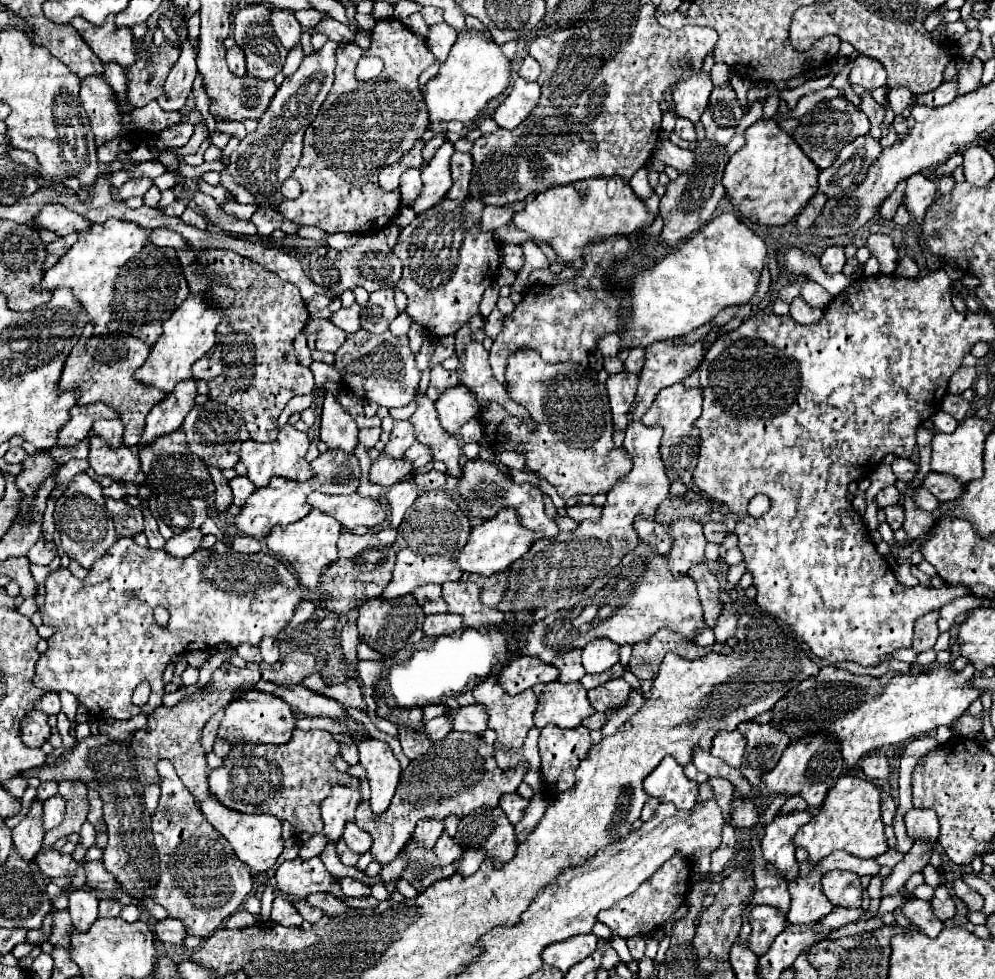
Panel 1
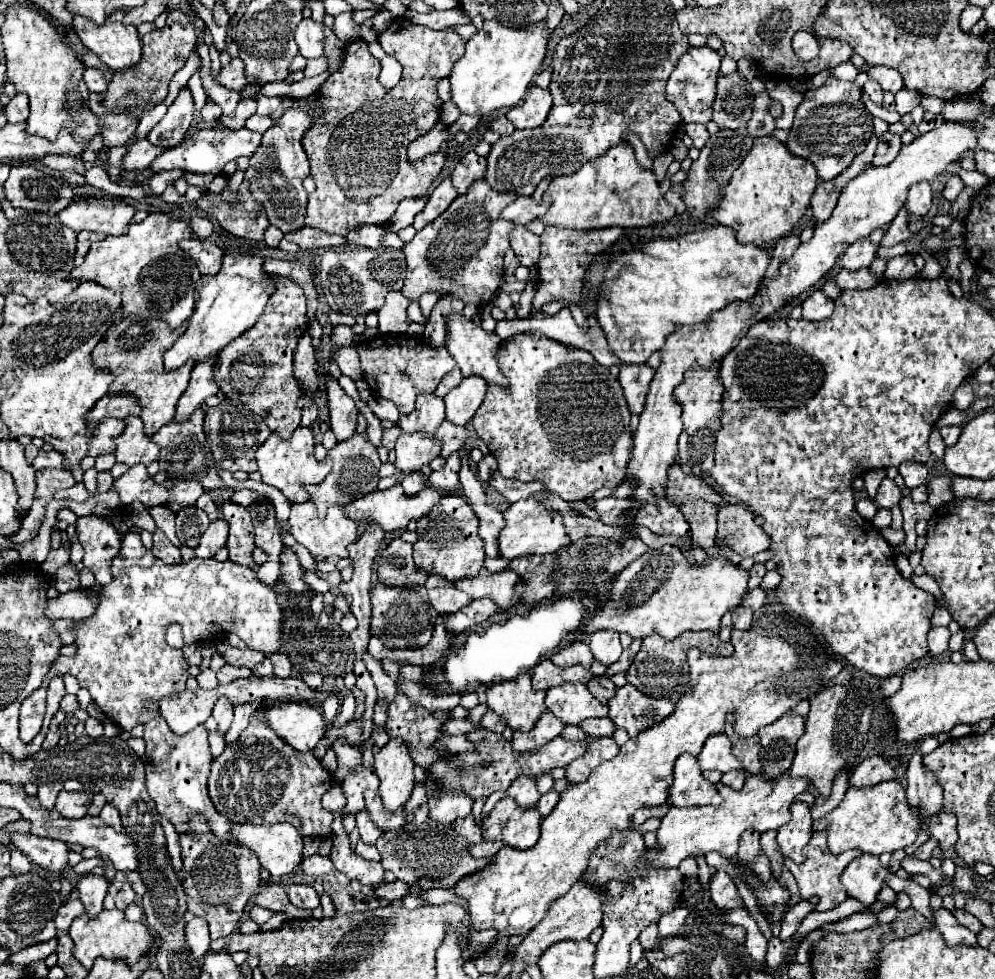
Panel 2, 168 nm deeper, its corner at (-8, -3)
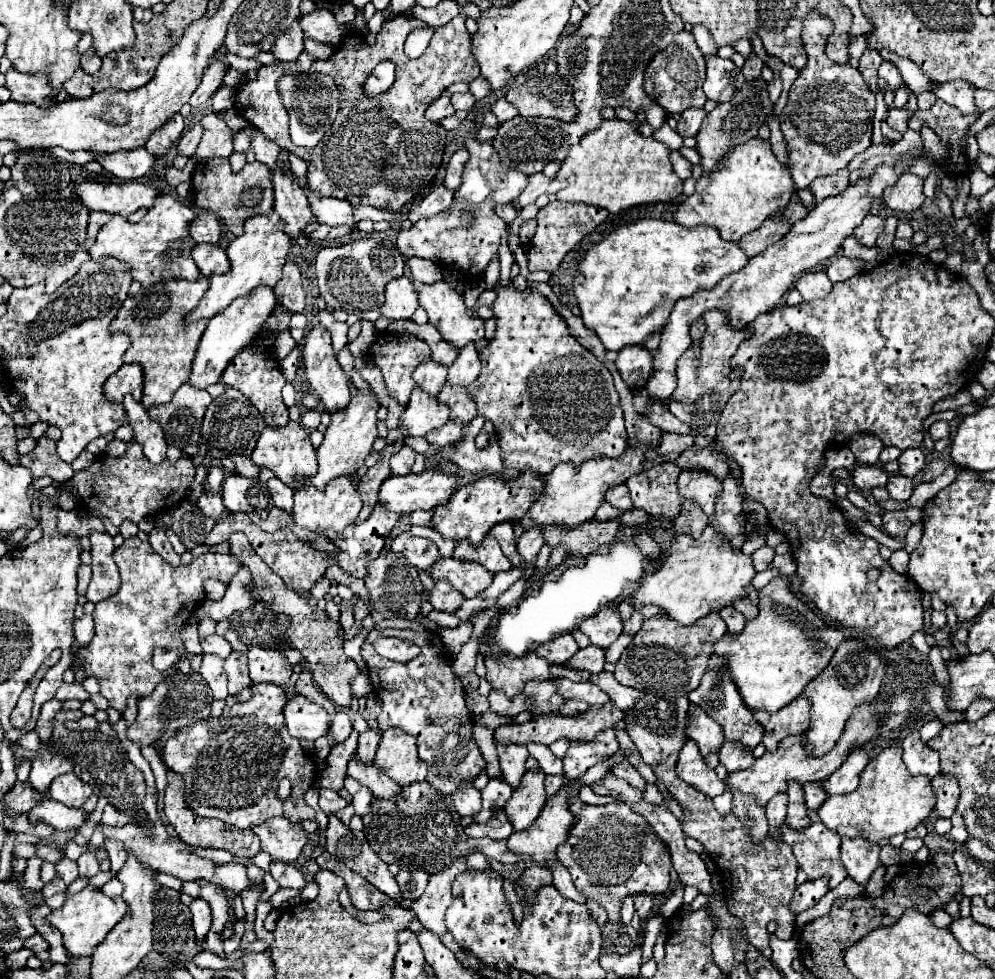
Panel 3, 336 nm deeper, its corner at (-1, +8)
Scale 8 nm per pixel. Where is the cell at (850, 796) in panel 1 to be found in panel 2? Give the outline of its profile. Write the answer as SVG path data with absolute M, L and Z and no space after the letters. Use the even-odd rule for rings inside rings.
M886 780L862 790L848 788L844 800L830 814L814 822L814 830L824 830L828 834L828 848L834 854L846 852L850 848L876 856L882 852L894 852L914 844L920 828L922 816L914 806L910 806L906 790L898 780Z

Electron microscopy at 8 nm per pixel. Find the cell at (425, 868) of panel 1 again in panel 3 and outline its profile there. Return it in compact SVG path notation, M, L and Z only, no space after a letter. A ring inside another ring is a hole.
M427 781L407 785L399 795L391 799L373 801L367 817L363 817L363 823L365 837L371 849L385 863L395 863L407 871L421 869L429 875L439 873L439 869L447 869L451 861L459 857L469 857L477 851L485 853L487 859L495 859L505 865L519 861L519 857L507 849L505 841L467 837L459 821L459 813L455 813L455 807L451 805L451 799L433 791Z

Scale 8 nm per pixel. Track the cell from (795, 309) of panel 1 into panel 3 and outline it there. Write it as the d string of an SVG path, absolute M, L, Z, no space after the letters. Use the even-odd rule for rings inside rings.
M819 271L819 273L805 273L799 281L797 281L797 291L801 293L801 297L805 301L811 301L811 299L821 299L821 297L827 297L831 293L831 287L833 283L829 281L829 277Z

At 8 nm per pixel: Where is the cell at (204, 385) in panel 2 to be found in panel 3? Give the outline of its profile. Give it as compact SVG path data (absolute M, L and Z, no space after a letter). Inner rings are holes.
M257 287L249 295L235 299L223 313L215 315L207 323L207 329L205 329L201 341L199 341L197 355L193 359L191 375L189 375L187 383L195 385L199 389L207 389L209 385L219 383L219 377L221 377L223 369L227 367L227 363L239 353L239 349L243 349L251 339L255 339L259 335L265 319L273 313L275 305L277 305L277 301L275 301L273 289L269 289L269 287Z

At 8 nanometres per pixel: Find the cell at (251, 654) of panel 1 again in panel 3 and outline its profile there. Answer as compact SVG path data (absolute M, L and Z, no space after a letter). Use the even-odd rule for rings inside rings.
M219 635L205 637L201 641L201 647L203 647L203 653L213 653L213 655L219 655L221 659L227 659L231 653L231 645L227 643L225 637L219 637Z

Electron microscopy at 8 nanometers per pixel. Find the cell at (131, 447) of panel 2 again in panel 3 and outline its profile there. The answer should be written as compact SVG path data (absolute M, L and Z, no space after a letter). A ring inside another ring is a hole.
M131 395L123 399L125 413L129 417L129 425L133 429L133 441L143 445L143 453L151 463L161 463L165 459L167 443L163 437L163 431L157 421L153 421L147 411L137 403Z

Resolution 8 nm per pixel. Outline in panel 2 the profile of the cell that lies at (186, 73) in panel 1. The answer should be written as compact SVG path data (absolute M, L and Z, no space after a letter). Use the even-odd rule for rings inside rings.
M184 88L166 116L148 133L147 140L160 148L176 148L188 134L194 118L194 100L188 88Z

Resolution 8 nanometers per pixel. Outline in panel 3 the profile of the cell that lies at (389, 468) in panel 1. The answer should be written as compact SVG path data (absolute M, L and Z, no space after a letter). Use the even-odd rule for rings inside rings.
M419 387L413 389L411 399L399 419L403 441L409 437L425 437L429 431L439 429L447 423L449 409L435 397L427 395Z

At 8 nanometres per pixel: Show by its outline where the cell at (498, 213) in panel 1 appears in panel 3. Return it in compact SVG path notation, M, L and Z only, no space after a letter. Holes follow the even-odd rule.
M535 173L535 175L531 175L531 177L529 177L527 187L525 187L525 189L523 189L523 193L513 201L513 205L515 205L517 209L523 209L525 205L535 203L539 195L549 193L549 183L551 183L551 179L549 179L549 177L545 177L543 173Z

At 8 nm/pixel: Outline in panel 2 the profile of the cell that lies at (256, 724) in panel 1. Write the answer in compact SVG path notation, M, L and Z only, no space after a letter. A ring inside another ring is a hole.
M282 702L256 710L274 732L298 752L312 750L326 732L322 712L308 702Z

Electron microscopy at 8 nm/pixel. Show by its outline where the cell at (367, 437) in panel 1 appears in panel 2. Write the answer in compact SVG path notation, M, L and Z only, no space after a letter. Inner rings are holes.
M392 426L390 430L384 430L384 438L382 438L382 446L392 450L394 444L396 444L396 438L402 434L402 430L398 426Z

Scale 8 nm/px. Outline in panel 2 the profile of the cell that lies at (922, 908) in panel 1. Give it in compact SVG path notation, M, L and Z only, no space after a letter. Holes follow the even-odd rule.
M942 908L938 912L934 912L936 918L936 928L940 930L940 934L944 936L946 944L956 946L956 944L964 944L964 946L978 946L978 934L970 932L968 928L964 928L950 910Z

